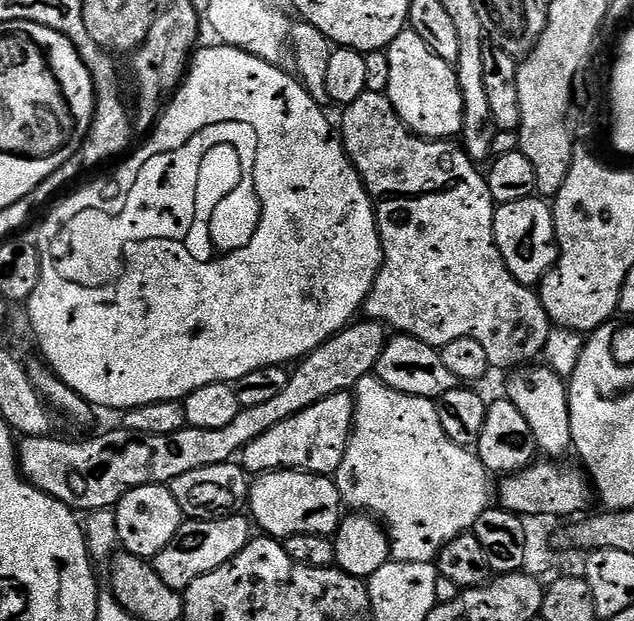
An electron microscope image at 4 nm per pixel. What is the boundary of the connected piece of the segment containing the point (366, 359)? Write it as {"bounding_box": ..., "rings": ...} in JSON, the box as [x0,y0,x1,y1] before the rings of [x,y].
{"bounding_box":[18,318,390,513],"rings":[[[365,318],[364,323],[353,321],[336,335],[330,336],[318,349],[314,349],[289,374],[286,385],[278,397],[265,401],[263,405],[250,405],[241,409],[238,417],[230,421],[230,425],[222,425],[222,429],[198,429],[184,427],[178,433],[158,433],[157,435],[136,435],[132,431],[117,429],[109,435],[96,435],[93,439],[84,439],[81,443],[71,443],[68,439],[56,439],[52,435],[29,435],[21,438],[18,443],[18,459],[22,464],[23,474],[29,483],[35,483],[39,491],[44,491],[50,497],[62,501],[62,505],[72,508],[77,513],[91,513],[115,508],[130,489],[138,489],[142,485],[158,483],[171,485],[174,477],[182,477],[182,473],[191,473],[194,469],[206,469],[206,465],[222,465],[231,463],[243,452],[254,437],[262,437],[274,425],[282,425],[290,417],[302,413],[302,409],[310,409],[318,401],[343,391],[351,392],[362,377],[375,372],[378,361],[384,352],[384,346],[390,338],[389,328],[374,319]]]}

